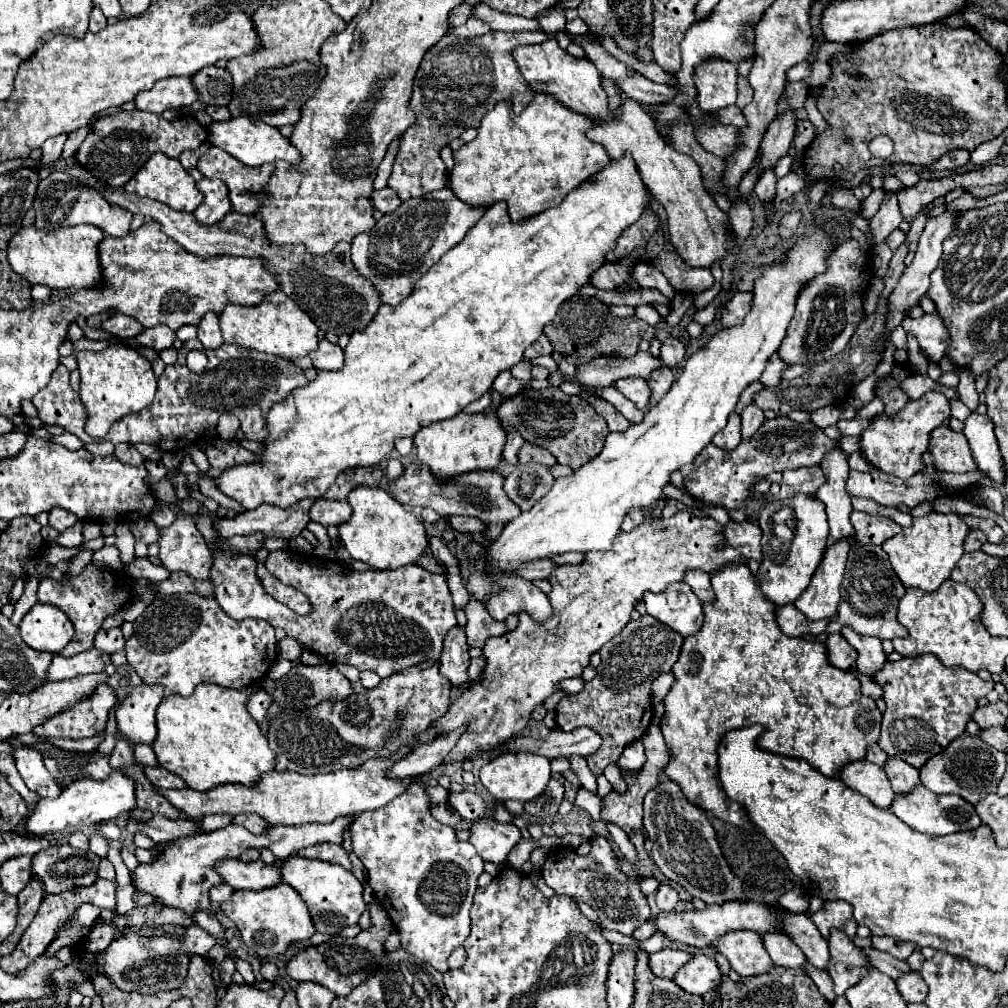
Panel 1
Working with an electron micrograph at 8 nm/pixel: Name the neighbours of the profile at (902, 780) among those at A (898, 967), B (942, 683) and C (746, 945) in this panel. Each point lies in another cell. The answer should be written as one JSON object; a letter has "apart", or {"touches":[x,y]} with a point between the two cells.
{"A":"apart","B":{"touches":[904,761]},"C":"apart"}

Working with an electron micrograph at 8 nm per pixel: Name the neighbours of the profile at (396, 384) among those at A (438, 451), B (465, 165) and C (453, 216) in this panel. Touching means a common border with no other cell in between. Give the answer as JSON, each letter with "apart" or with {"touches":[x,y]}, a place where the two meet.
{"A":{"touches":[436,421]},"B":{"touches":[549,207]},"C":{"touches":[435,263]}}

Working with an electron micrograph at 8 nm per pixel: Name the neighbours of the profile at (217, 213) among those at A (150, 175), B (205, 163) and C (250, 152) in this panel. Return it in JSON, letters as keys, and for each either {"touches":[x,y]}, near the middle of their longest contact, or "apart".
{"A":{"touches":[201,194]},"B":{"touches":[225,186]},"C":"apart"}

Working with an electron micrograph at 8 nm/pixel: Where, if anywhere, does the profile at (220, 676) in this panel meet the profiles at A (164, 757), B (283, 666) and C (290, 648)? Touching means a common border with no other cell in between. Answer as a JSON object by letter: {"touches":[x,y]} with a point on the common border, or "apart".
{"A":{"touches":[212,683]},"B":{"touches":[270,667]},"C":{"touches":[277,650]}}

